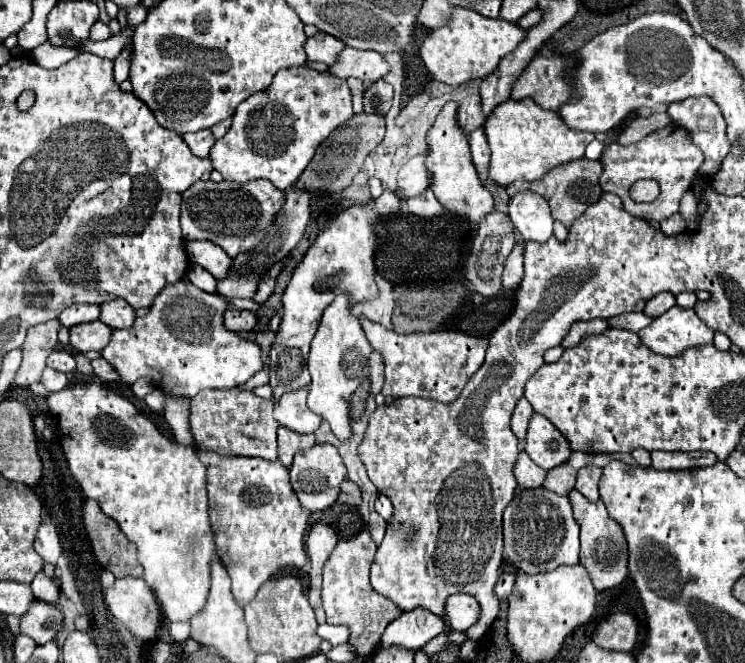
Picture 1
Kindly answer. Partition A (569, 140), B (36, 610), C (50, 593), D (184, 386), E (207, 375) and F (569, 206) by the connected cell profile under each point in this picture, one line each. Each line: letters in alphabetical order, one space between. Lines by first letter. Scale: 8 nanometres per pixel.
A
B
C
D E
F

